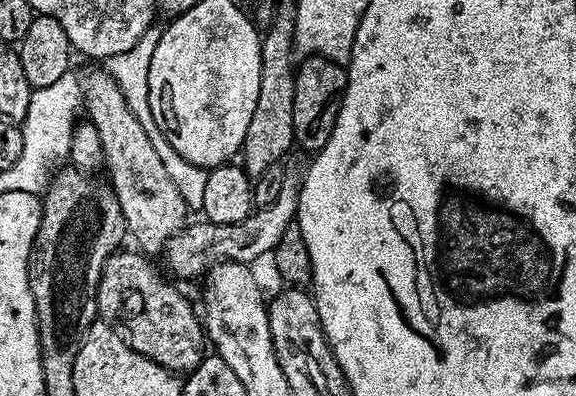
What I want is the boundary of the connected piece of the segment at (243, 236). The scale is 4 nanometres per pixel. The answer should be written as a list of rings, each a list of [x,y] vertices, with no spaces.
[[[287,170],[285,184],[281,184],[281,196],[273,204],[252,211],[252,214],[233,225],[217,225],[206,220],[188,223],[178,234],[168,240],[163,249],[165,264],[177,278],[184,274],[189,278],[199,277],[218,262],[230,261],[253,264],[261,256],[270,255],[285,232],[285,228],[299,213],[300,171]]]

